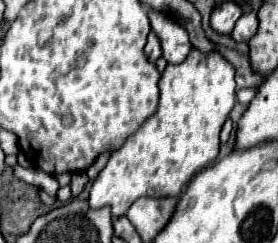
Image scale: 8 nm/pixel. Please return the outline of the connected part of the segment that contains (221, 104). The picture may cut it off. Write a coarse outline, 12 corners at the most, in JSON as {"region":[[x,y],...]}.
{"region":[[197,48],[91,186],[123,216],[217,158],[233,64]]}

